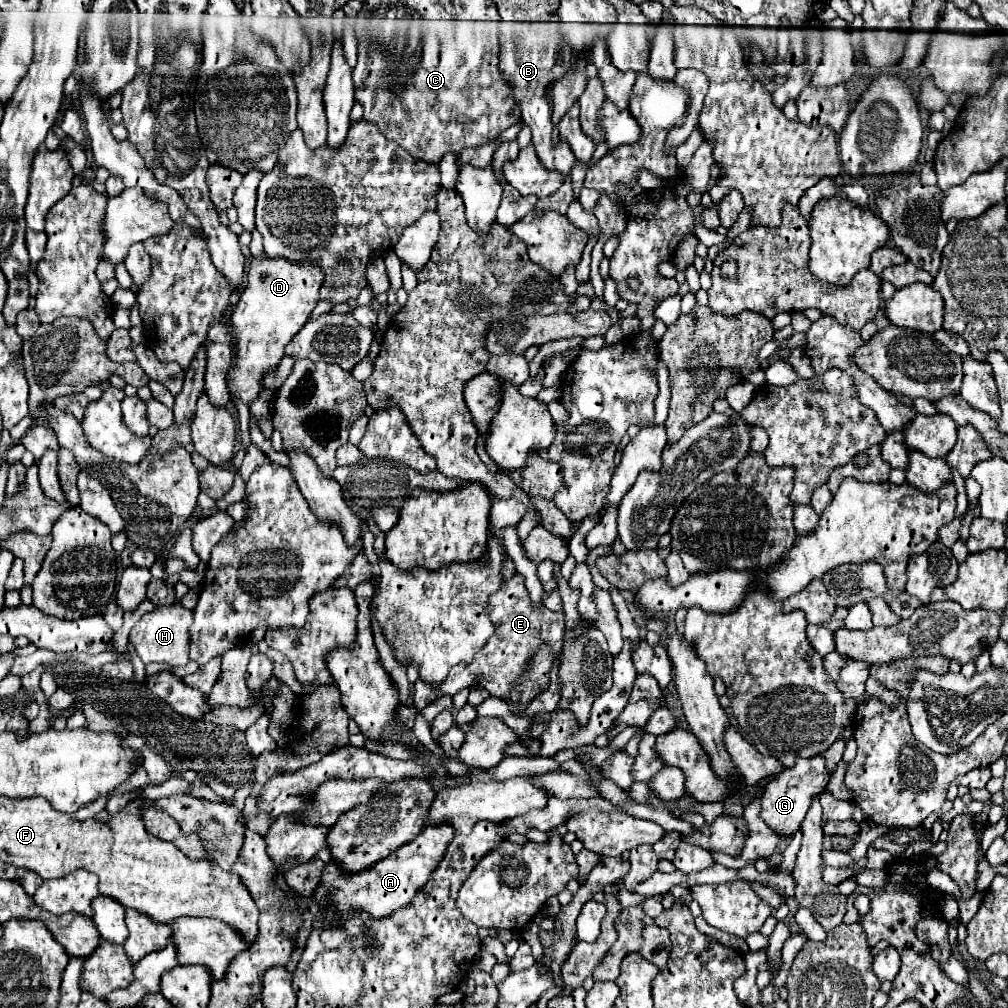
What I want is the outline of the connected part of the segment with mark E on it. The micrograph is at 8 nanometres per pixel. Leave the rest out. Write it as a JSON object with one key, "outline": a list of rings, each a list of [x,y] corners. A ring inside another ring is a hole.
{"outline":[[[515,574],[511,580],[507,580],[501,590],[491,594],[487,614],[491,622],[495,622],[495,634],[487,640],[487,644],[475,654],[473,662],[469,664],[459,664],[449,672],[445,682],[439,686],[431,684],[415,684],[413,686],[413,704],[417,710],[423,710],[427,704],[431,704],[439,696],[453,696],[455,692],[463,688],[473,688],[473,686],[483,686],[491,696],[509,698],[509,686],[517,682],[517,674],[521,674],[521,666],[525,666],[523,660],[531,658],[533,650],[541,646],[541,642],[549,642],[555,650],[561,650],[563,646],[563,632],[565,632],[565,616],[561,612],[551,612],[543,606],[535,608],[533,604],[523,604],[523,596],[527,594],[527,588],[523,584],[523,576]]]}

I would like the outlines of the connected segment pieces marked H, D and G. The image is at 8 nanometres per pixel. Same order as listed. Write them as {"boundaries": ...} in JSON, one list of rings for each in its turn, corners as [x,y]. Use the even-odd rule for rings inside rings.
{"boundaries":[[[[175,602],[173,606],[155,606],[153,612],[147,612],[131,630],[129,634],[129,640],[131,644],[135,646],[137,654],[141,656],[141,660],[145,664],[151,664],[151,662],[163,662],[163,664],[169,664],[169,666],[185,666],[189,662],[189,626],[193,624],[193,612],[187,610],[185,606],[181,606],[179,602]]],[[[265,254],[251,258],[247,284],[231,316],[233,334],[237,338],[237,358],[235,366],[231,366],[227,374],[231,392],[245,404],[251,404],[259,396],[263,374],[271,372],[279,364],[285,354],[285,346],[309,320],[319,302],[323,278],[323,270],[315,262],[291,262],[287,258],[269,258]]],[[[815,756],[815,758],[797,758],[797,764],[795,768],[785,768],[777,778],[771,780],[771,784],[765,788],[763,796],[761,796],[761,818],[763,822],[779,836],[787,838],[787,836],[793,836],[809,806],[811,806],[811,798],[821,794],[827,786],[827,770],[825,770],[825,760],[823,756]]]]}

